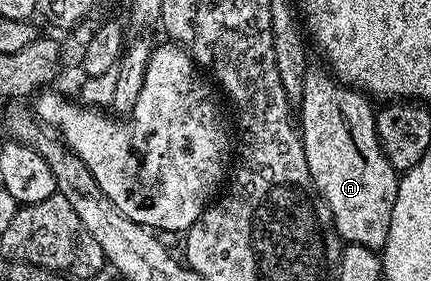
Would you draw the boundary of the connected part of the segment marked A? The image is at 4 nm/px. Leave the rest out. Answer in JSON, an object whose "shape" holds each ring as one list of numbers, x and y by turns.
{"shape":[[309,68,303,80,299,129,311,180,331,212,342,243,380,251,393,223,399,174,379,144,372,104,362,91,337,81,328,69]]}

